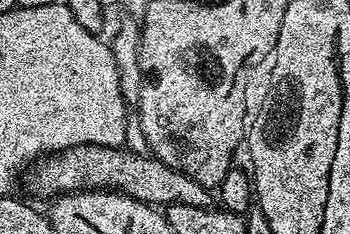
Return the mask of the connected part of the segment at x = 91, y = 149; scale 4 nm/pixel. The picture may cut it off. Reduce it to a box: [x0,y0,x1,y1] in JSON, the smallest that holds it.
[25,145,212,207]

